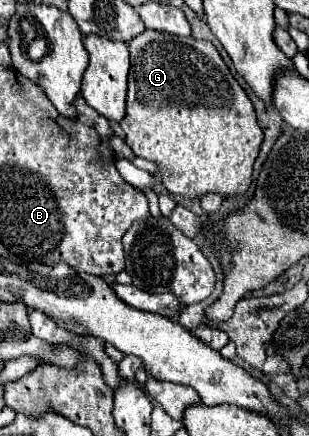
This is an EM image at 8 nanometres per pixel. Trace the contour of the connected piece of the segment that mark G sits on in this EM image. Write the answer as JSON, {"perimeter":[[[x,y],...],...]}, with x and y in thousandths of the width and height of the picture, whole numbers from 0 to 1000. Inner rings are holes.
{"perimeter":[[[466,69],[414,101],[421,170],[408,266],[388,275],[388,289],[408,303],[408,330],[440,358],[492,367],[518,381],[524,422],[557,445],[647,454],[667,440],[699,440],[718,450],[796,440],[816,408],[816,376],[835,358],[854,307],[828,280],[809,225],[744,170],[693,101],[621,83],[583,87],[498,69]]]}

